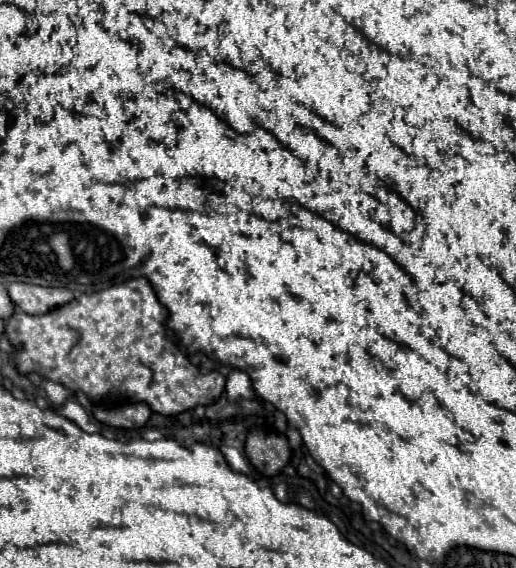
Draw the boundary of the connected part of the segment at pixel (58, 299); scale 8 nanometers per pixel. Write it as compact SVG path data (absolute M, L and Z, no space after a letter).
M11 283L7 293L17 309L29 315L43 315L53 307L65 305L73 299L73 293L63 287L39 287L29 283Z

